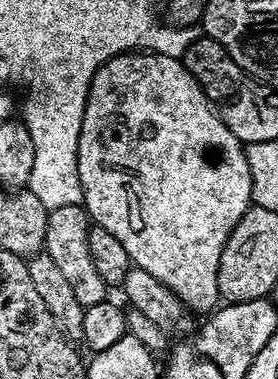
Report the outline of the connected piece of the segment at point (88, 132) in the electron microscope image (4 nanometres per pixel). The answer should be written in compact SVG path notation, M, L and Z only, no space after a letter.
M136 50L122 52L121 55L114 56L112 60L99 67L97 74L93 74L93 82L85 106L81 138L77 146L77 174L81 178L82 205L86 208L88 217L98 227L109 230L109 234L113 234L113 238L117 238L117 242L125 246L134 267L149 270L149 274L153 274L157 282L169 286L169 290L173 290L173 294L177 294L177 298L181 298L183 305L192 313L210 313L220 303L221 297L217 290L217 266L221 262L221 250L225 250L225 242L233 226L237 226L241 214L245 214L245 210L253 203L249 162L243 141L231 133L229 126L225 126L225 122L219 117L219 113L215 111L211 101L193 78L193 74L189 74L180 57Z

